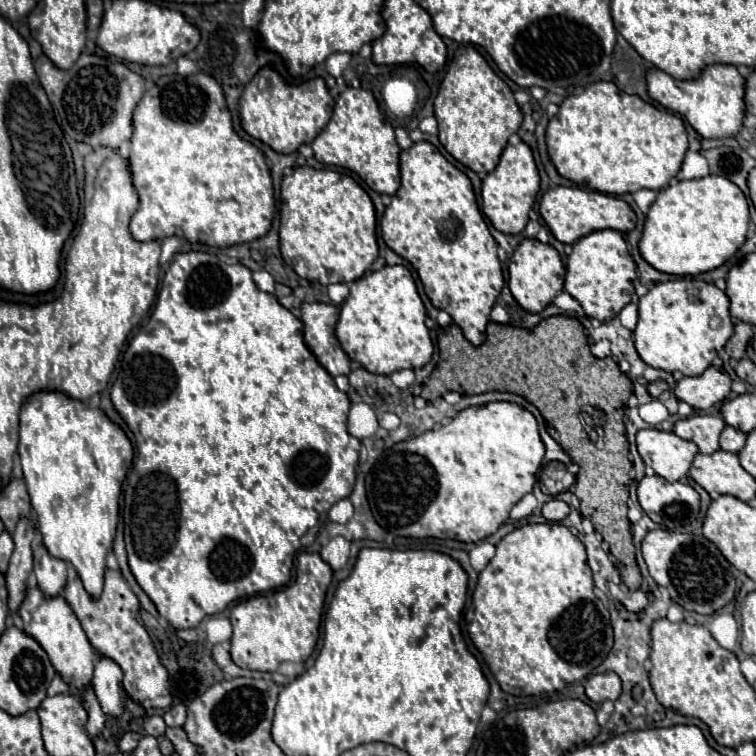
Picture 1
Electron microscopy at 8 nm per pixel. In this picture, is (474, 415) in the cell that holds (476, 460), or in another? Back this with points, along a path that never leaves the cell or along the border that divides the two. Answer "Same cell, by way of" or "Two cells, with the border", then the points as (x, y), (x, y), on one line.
Same cell, by way of (467, 441)

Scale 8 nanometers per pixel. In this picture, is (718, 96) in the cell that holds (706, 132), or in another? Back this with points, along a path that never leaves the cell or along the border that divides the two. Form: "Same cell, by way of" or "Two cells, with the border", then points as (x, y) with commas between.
Same cell, by way of (706, 114)

